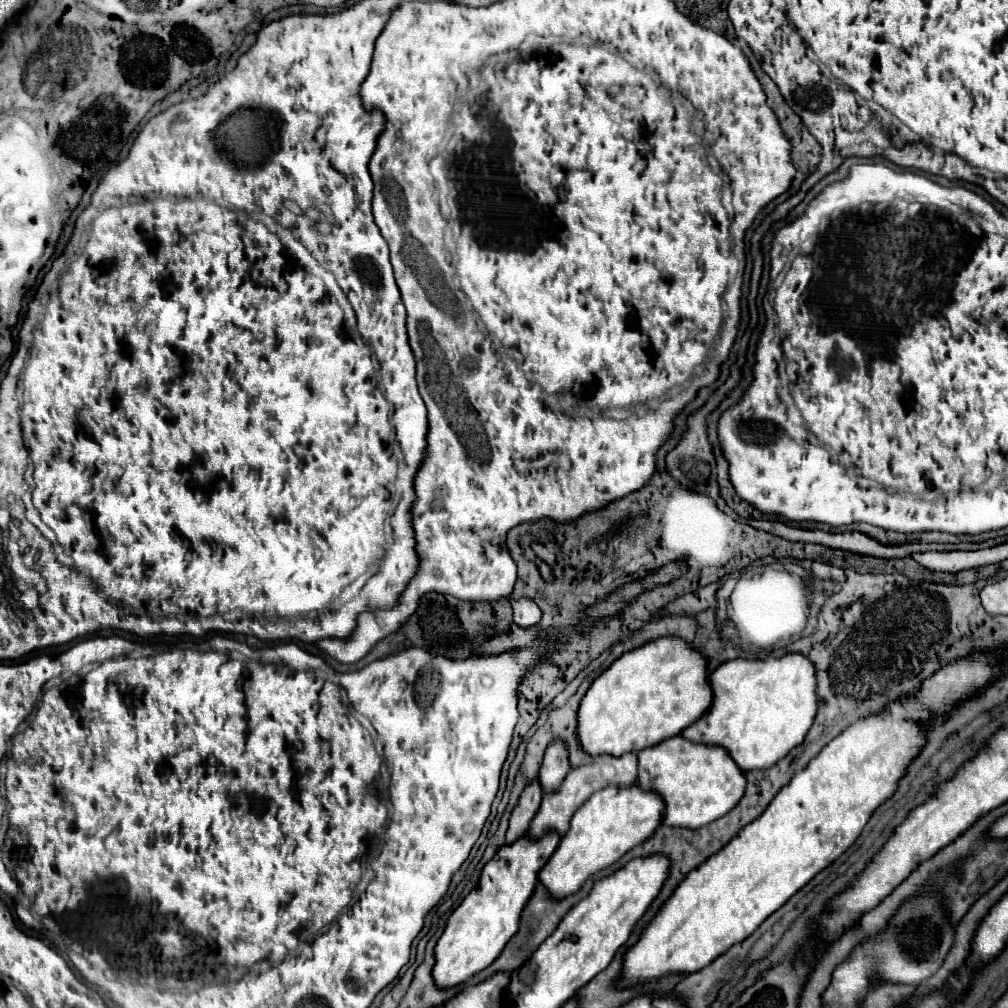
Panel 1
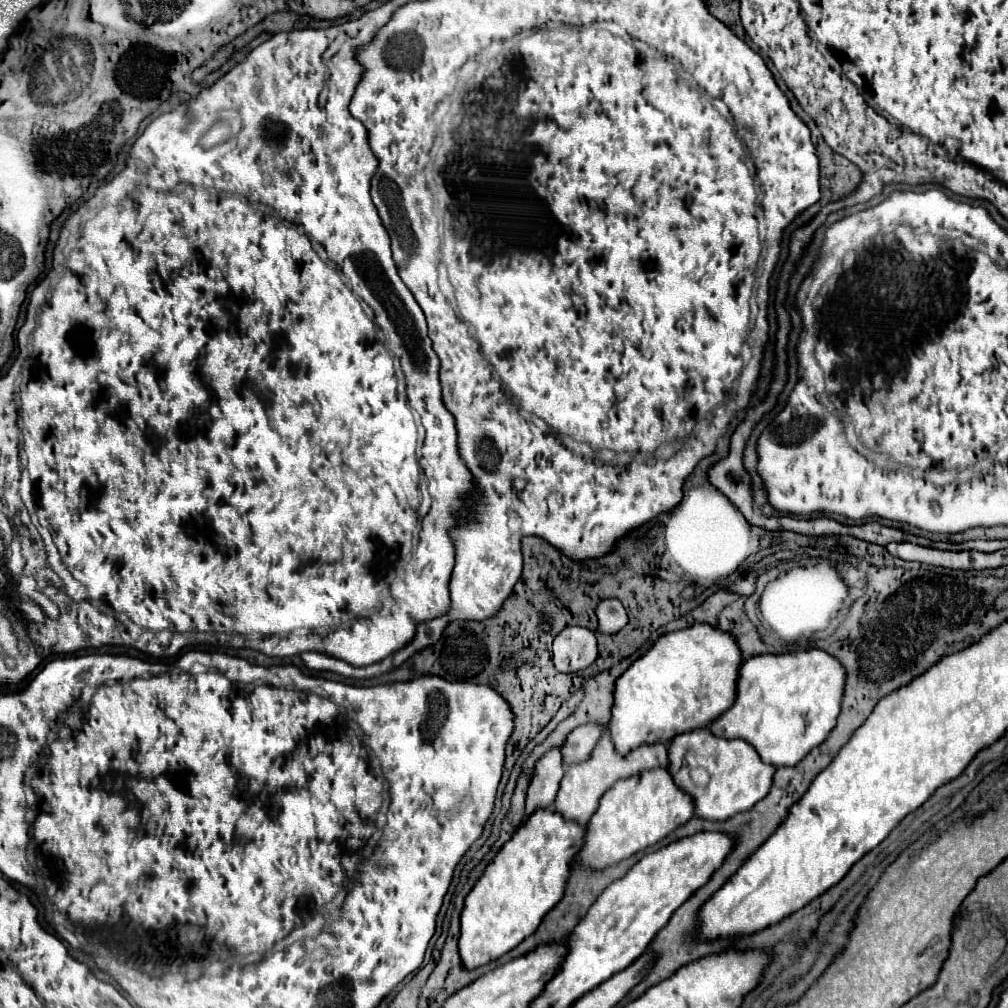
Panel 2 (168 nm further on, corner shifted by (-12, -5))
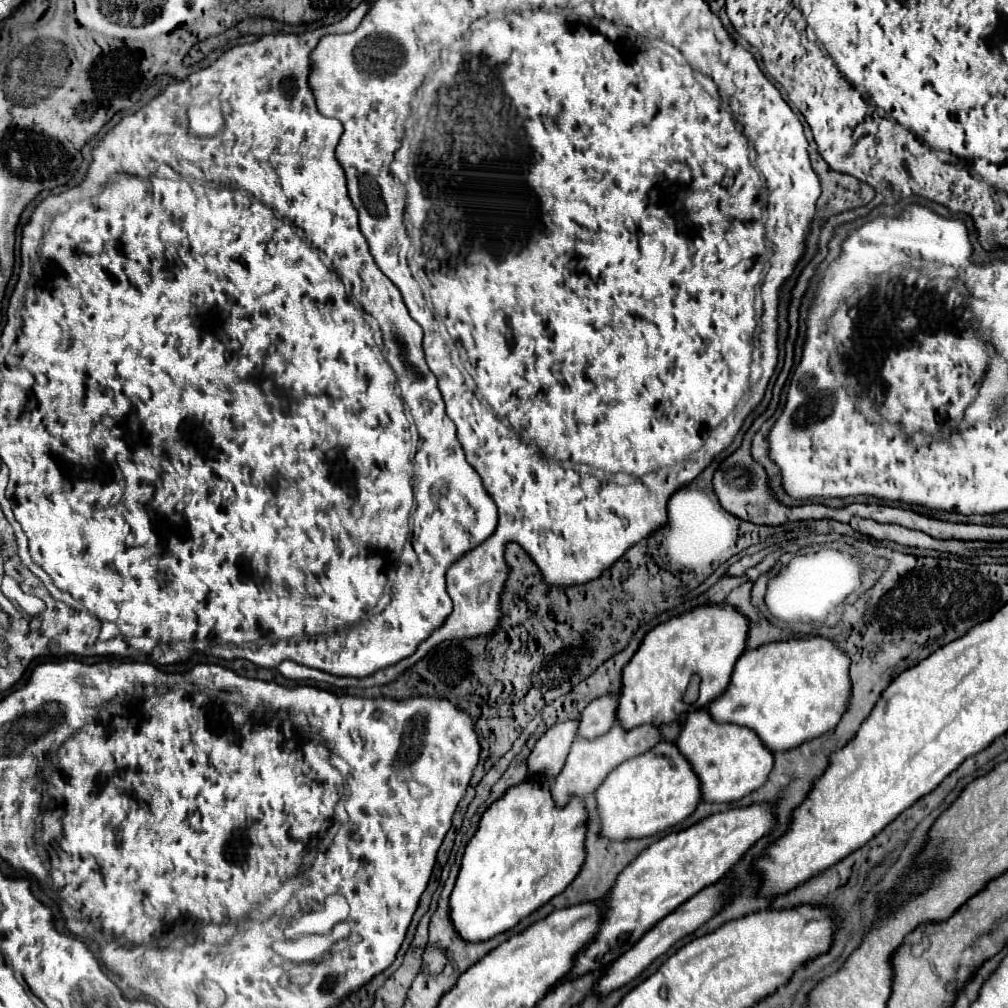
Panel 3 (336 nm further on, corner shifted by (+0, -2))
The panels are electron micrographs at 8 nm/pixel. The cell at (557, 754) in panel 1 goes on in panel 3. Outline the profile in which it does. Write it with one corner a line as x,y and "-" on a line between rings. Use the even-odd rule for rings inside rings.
616,696
592,700
580,716
578,738
598,738
606,734
616,722

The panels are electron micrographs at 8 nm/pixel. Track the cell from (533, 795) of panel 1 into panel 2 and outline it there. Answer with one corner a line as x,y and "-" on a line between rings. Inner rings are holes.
554,747
534,765
534,775
530,779
526,795
526,813
534,813
534,809
552,805
562,777
564,777
562,753
560,747

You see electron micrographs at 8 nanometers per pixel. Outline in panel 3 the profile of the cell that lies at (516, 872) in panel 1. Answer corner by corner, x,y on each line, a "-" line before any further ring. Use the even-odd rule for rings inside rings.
528,778
506,790
506,794
484,812
478,832
468,842
462,858
460,874
450,896
450,922
458,936
466,942
486,942
514,928
522,918
530,916
550,898
564,892
584,864
584,824
586,810
582,802
572,802
564,808
552,806
548,786
540,778

